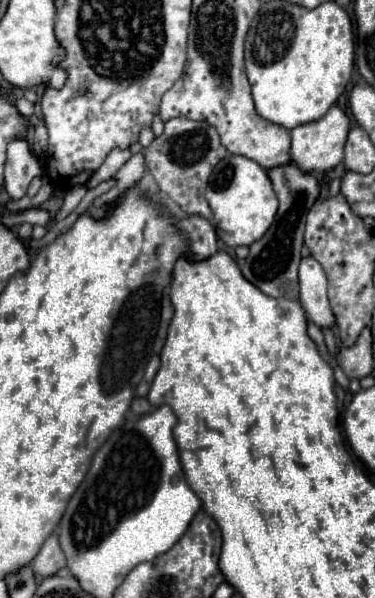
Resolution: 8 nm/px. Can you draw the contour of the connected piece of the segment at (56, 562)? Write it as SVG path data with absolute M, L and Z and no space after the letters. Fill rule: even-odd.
M53 533L41 547L41 551L31 561L33 571L37 577L49 577L55 575L61 567L65 567L65 553L61 551L59 537Z

